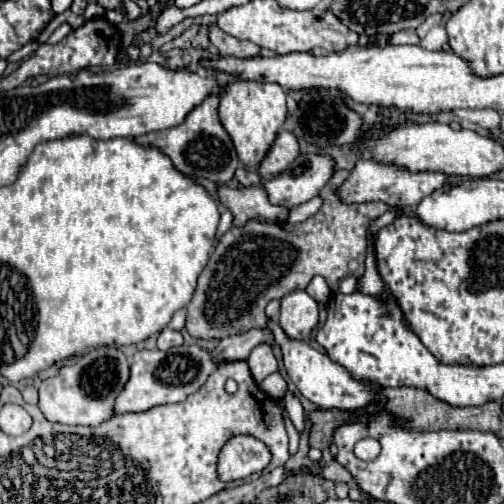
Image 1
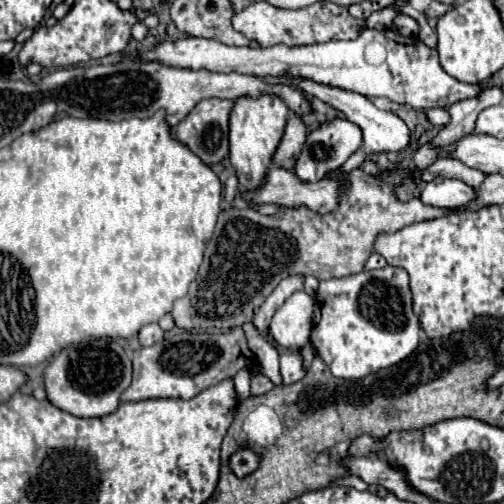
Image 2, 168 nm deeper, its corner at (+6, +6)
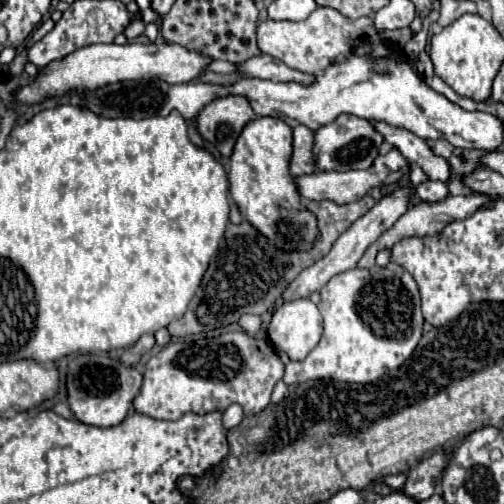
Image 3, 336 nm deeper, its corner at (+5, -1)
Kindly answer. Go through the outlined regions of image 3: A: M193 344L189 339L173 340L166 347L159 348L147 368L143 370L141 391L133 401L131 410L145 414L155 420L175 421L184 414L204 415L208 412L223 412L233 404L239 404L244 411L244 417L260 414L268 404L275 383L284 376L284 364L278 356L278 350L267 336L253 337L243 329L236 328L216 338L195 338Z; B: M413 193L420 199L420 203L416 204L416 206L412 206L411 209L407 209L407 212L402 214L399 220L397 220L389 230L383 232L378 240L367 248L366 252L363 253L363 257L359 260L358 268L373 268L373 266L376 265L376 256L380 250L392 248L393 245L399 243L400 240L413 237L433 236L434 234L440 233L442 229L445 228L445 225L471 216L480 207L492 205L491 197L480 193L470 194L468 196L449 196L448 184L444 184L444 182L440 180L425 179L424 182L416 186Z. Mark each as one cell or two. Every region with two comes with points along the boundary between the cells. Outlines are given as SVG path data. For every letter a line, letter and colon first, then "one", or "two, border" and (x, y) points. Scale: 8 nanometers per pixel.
A: one
B: two, border (448, 197), (433, 202), (420, 201)

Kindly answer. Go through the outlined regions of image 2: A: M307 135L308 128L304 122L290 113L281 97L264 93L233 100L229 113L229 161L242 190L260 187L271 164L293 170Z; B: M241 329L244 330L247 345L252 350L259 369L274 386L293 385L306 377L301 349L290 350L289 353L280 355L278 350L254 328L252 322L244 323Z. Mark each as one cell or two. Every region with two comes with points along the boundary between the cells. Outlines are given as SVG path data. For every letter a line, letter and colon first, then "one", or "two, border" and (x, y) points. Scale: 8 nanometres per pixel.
A: two, border (290, 113), (286, 118), (283, 133), (271, 157), (272, 163)
B: two, border (279, 354), (278, 366), (283, 385)

